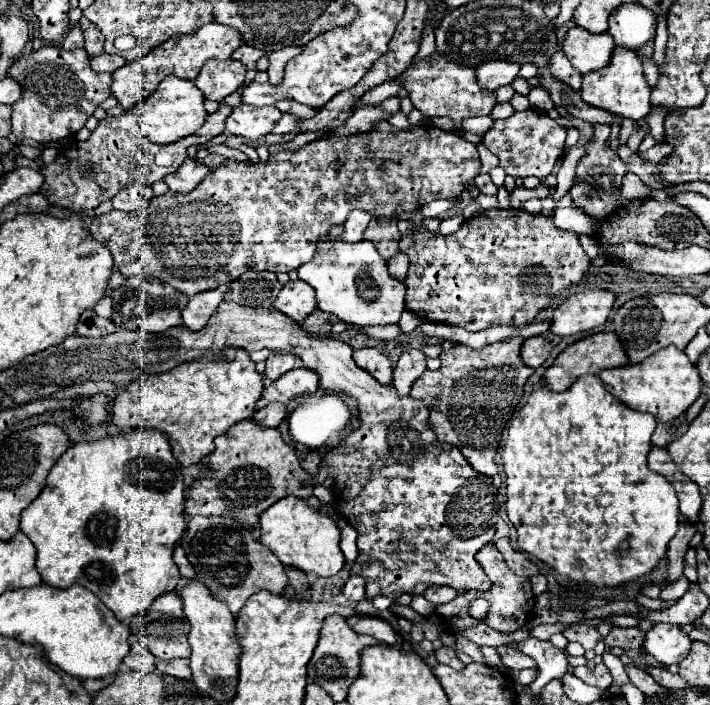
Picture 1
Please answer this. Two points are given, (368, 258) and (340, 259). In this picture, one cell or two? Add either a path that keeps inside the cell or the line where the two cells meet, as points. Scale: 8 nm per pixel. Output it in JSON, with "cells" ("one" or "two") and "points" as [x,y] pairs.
{"cells":"one","points":[[354,258]]}

